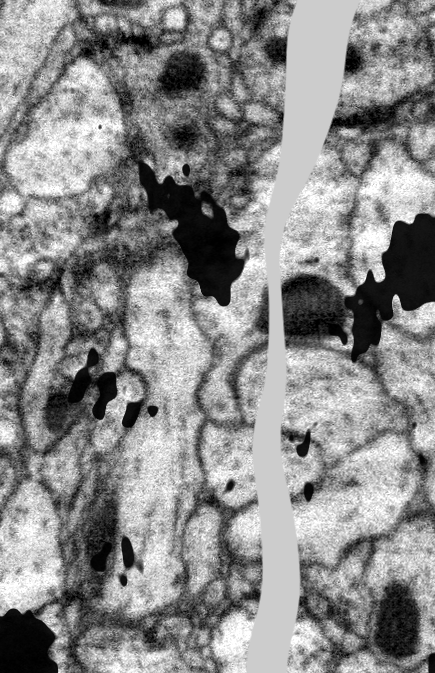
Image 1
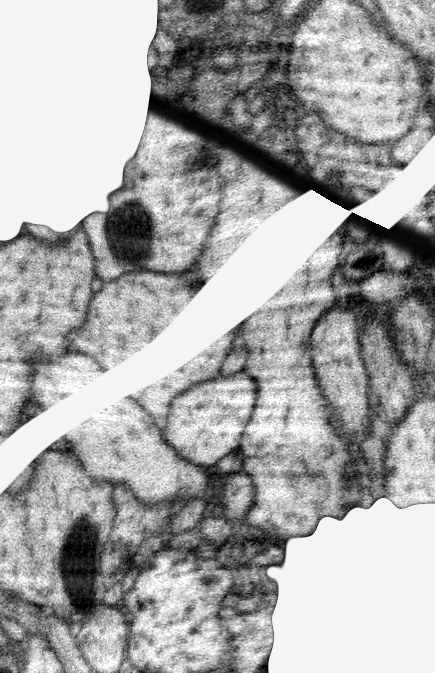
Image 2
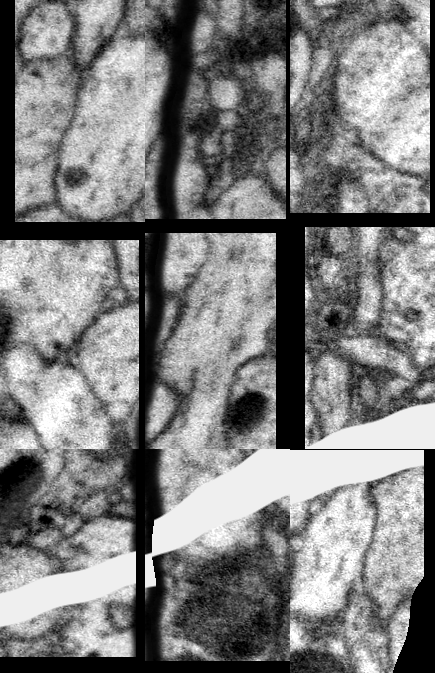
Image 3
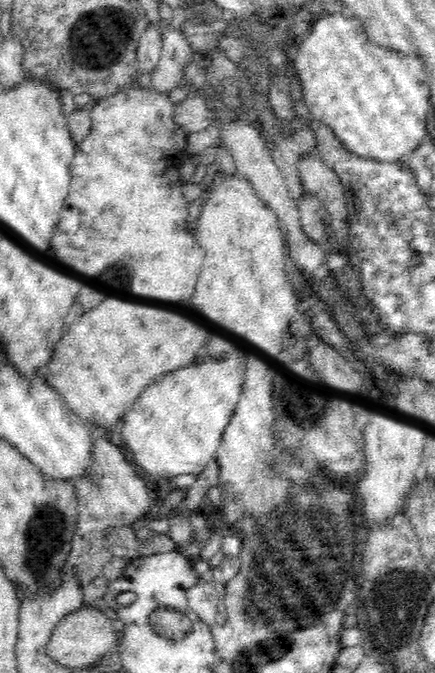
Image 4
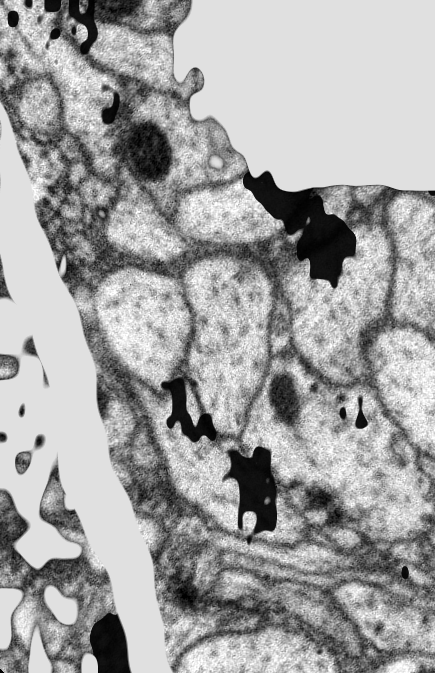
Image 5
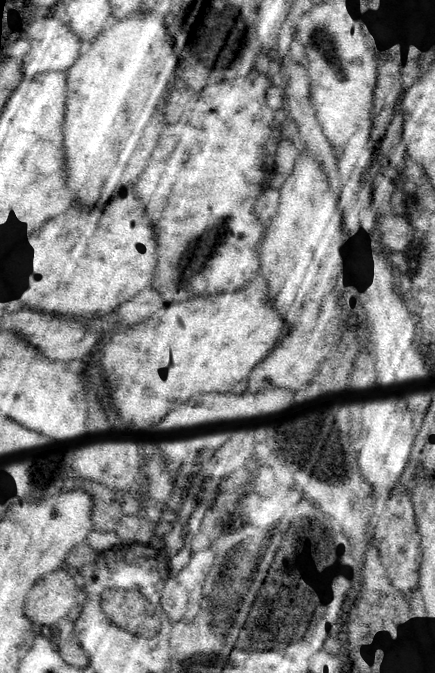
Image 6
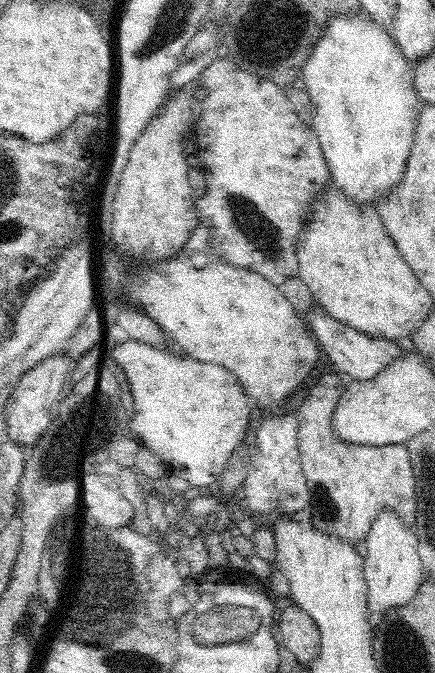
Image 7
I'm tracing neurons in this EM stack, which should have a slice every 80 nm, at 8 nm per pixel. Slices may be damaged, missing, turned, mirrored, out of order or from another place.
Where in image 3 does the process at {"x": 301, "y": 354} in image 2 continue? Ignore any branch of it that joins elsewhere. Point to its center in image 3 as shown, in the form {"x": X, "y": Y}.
{"x": 234, "y": 304}

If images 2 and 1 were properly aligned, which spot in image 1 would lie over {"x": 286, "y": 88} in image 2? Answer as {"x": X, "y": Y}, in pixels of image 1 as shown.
{"x": 118, "y": 148}

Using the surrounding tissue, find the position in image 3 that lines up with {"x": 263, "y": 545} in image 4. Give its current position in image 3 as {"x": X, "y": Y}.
{"x": 202, "y": 569}

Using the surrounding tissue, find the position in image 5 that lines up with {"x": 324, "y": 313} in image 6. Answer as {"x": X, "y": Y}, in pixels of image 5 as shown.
{"x": 197, "y": 485}

